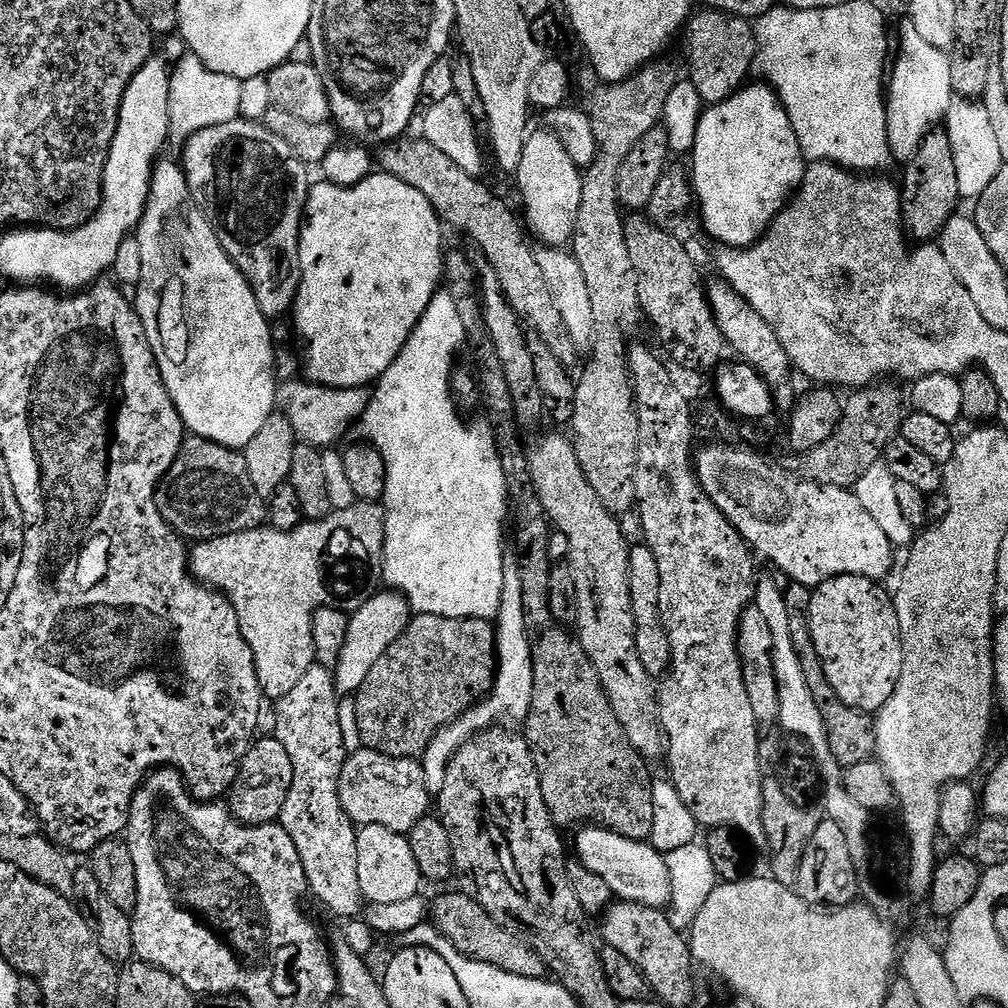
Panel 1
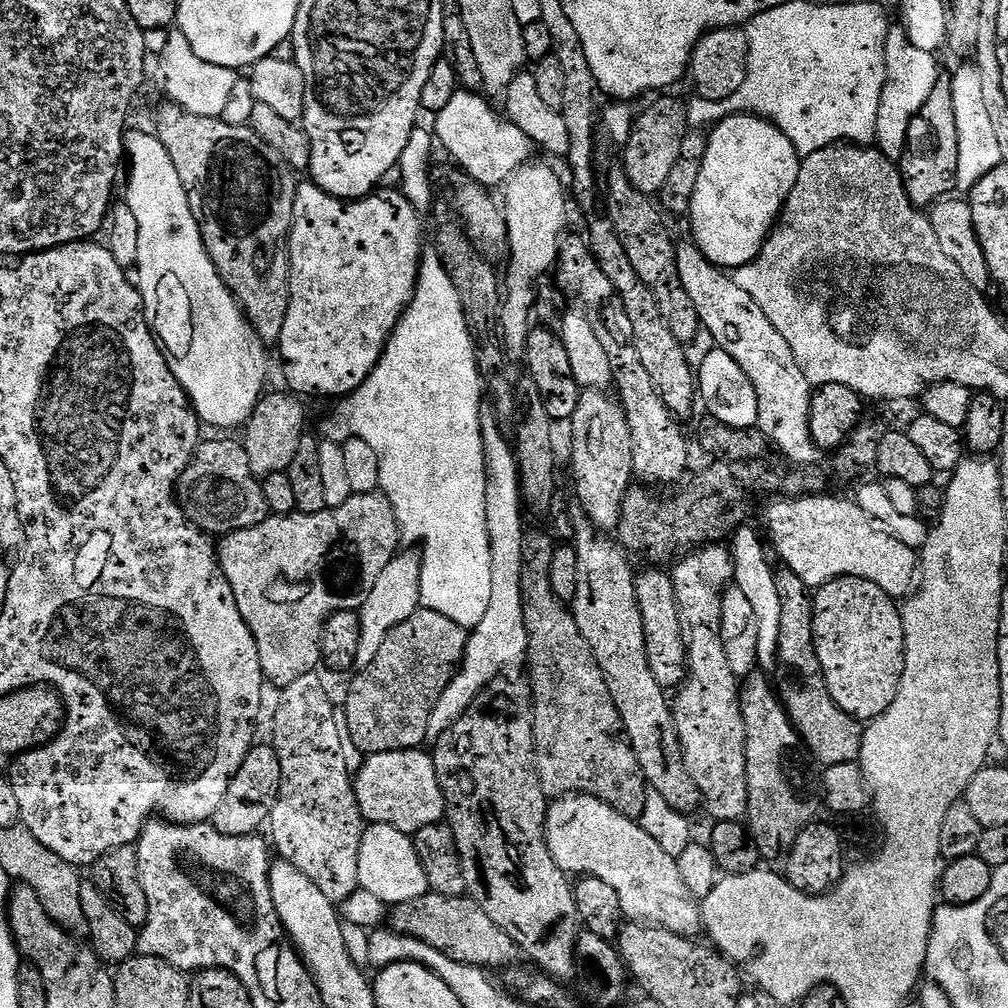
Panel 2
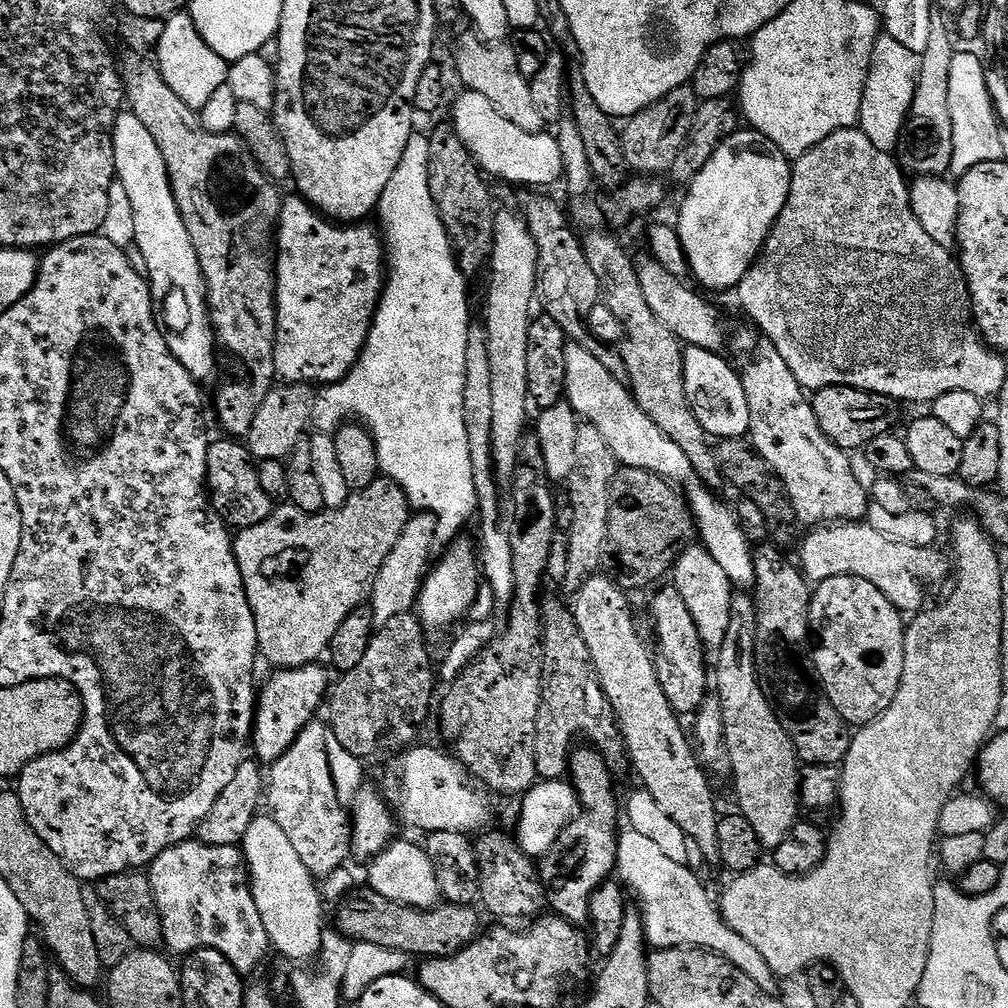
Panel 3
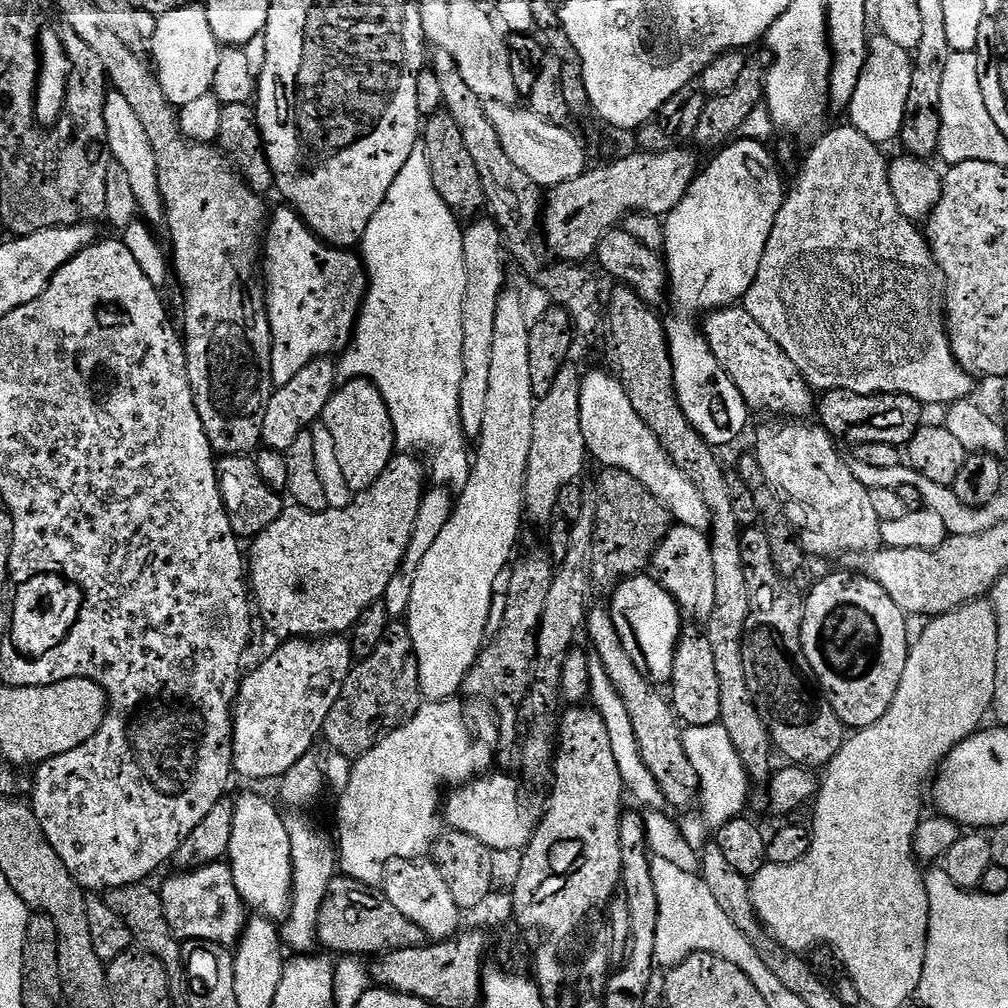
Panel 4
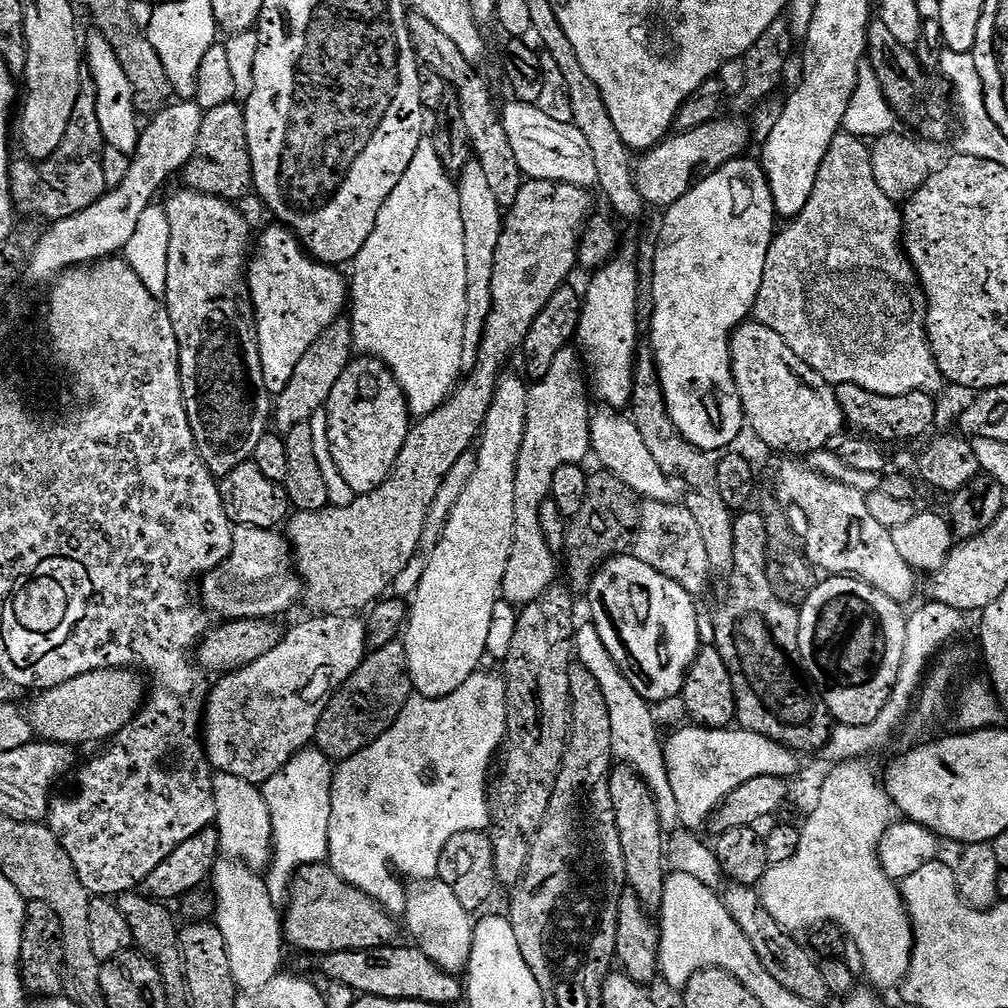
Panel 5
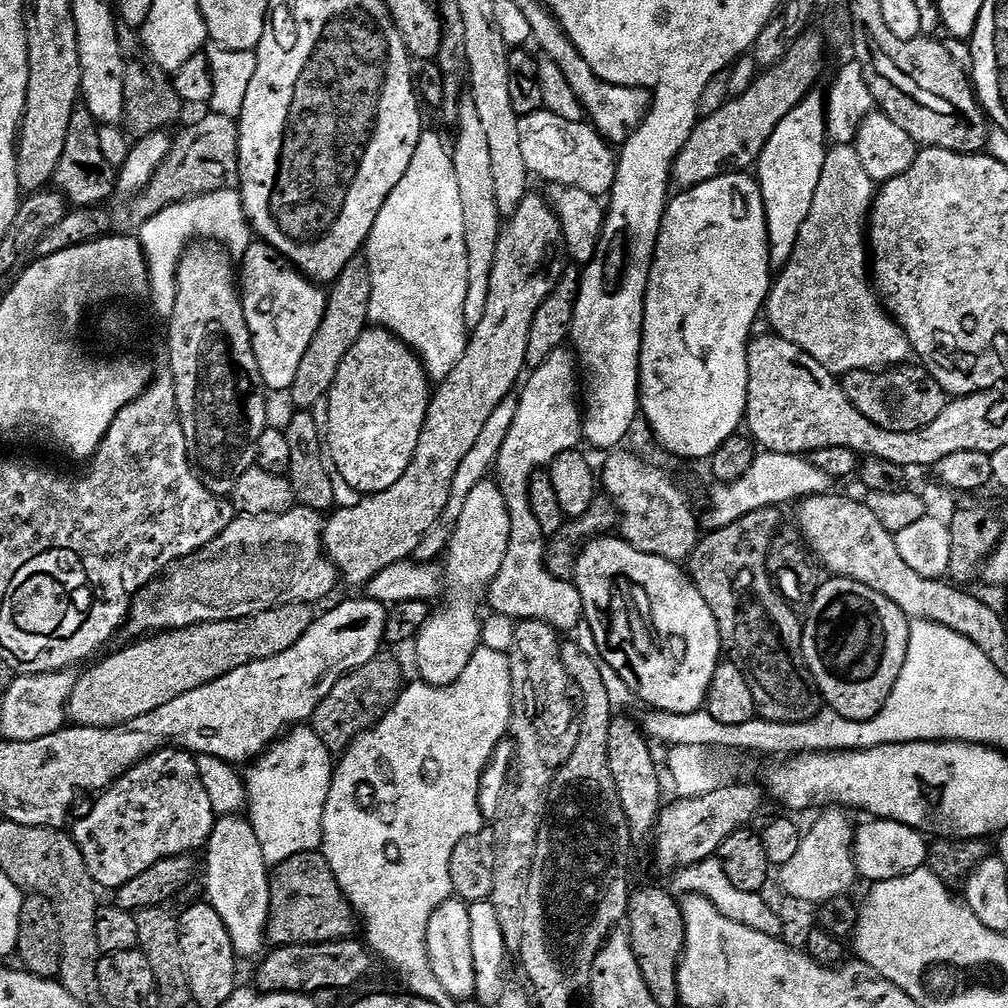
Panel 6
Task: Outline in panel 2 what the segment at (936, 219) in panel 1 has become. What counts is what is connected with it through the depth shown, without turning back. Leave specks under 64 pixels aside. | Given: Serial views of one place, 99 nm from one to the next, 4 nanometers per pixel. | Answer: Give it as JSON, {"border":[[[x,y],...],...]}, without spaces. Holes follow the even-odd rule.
{"border":[[[941,75],[940,80],[934,82],[934,90],[930,90],[930,98],[926,98],[922,110],[914,114],[910,122],[910,130],[906,134],[906,150],[898,161],[898,167],[900,176],[904,179],[906,194],[915,208],[931,209],[933,204],[945,199],[955,189],[958,178],[958,122],[954,118],[954,90],[951,75]]]}

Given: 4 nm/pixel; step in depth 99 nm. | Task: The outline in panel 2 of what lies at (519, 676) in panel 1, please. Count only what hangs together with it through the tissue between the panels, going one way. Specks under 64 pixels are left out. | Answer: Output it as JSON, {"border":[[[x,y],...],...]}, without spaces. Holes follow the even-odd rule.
{"border":[[[481,407],[480,425],[486,458],[486,520],[490,534],[490,554],[488,555],[488,573],[490,574],[488,603],[490,606],[486,610],[486,615],[478,622],[478,626],[471,629],[468,645],[464,651],[464,660],[456,669],[456,677],[450,682],[450,686],[446,686],[446,690],[442,690],[442,698],[438,698],[438,706],[434,706],[434,714],[430,714],[428,740],[432,742],[450,726],[454,726],[458,718],[468,713],[468,709],[475,705],[489,685],[503,673],[500,672],[503,668],[508,668],[511,664],[523,665],[528,654],[528,635],[522,614],[522,538],[526,531],[526,525],[524,525],[526,509],[520,494],[520,471],[516,461],[516,449],[510,443],[509,437],[508,440],[504,437],[507,435],[502,431],[500,423],[496,421],[496,414],[491,407]]]}

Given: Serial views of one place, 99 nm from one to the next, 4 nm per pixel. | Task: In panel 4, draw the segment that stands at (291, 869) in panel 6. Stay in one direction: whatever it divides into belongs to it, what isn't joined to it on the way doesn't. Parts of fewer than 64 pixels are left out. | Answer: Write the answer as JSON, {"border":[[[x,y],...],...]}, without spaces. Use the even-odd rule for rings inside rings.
{"border":[[[337,874],[326,890],[322,910],[318,910],[316,939],[323,947],[325,944],[329,948],[329,953],[361,958],[375,958],[394,950],[421,948],[426,942],[423,930],[396,909],[394,902],[387,900],[375,887],[343,874]]]}

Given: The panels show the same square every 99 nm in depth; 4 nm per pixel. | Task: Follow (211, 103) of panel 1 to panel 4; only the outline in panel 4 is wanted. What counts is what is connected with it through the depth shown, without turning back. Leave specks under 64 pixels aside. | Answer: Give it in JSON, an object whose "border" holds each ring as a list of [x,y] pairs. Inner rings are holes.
{"border":[[[189,2],[185,8],[157,16],[156,31],[150,37],[150,52],[151,48],[150,60],[156,77],[160,80],[166,98],[177,109],[185,108],[188,103],[202,98],[202,94],[211,92],[222,45],[214,38],[214,30],[210,30],[210,18],[206,18],[203,3]]]}

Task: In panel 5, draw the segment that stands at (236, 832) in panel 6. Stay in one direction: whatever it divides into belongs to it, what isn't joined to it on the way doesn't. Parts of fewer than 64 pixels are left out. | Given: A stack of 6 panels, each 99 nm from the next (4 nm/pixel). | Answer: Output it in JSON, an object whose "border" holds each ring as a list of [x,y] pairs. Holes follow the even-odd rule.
{"border":[[[221,858],[216,862],[216,869],[210,877],[210,892],[214,897],[214,923],[222,930],[222,938],[226,938],[226,950],[230,958],[230,974],[234,974],[234,982],[241,993],[251,994],[262,990],[266,982],[281,975],[280,963],[284,960],[284,929],[282,912],[270,898],[267,879],[257,869],[245,864],[242,860]]]}

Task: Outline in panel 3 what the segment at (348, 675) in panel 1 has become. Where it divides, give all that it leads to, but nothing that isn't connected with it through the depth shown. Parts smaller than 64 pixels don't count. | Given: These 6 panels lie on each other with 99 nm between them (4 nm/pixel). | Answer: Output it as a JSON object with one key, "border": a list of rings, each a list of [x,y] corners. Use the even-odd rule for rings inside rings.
{"border":[[[417,511],[409,515],[406,530],[402,530],[402,538],[398,538],[394,550],[390,550],[386,562],[382,562],[382,570],[378,570],[378,578],[372,587],[370,605],[376,626],[382,626],[390,622],[390,618],[411,612],[417,607],[420,588],[434,560],[432,547],[435,546],[436,540],[438,541],[438,525],[432,513]]]}

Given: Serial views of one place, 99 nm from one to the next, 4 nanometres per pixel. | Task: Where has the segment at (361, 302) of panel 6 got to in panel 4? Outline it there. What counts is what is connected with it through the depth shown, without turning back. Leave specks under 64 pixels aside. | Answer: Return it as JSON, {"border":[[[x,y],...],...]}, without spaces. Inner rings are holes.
{"border":[[[321,358],[310,362],[310,366],[302,366],[286,386],[276,388],[270,402],[266,406],[266,422],[262,422],[262,444],[265,448],[273,448],[285,453],[290,445],[298,439],[298,434],[309,431],[312,425],[323,417],[330,398],[336,393],[337,361],[332,358]]]}

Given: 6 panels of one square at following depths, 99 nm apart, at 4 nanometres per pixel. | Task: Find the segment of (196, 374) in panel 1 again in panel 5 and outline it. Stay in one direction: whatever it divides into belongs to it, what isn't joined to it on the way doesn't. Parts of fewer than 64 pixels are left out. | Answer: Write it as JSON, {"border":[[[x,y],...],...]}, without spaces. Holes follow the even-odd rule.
{"border":[[[92,34],[86,40],[86,72],[96,87],[96,101],[98,102],[98,126],[102,126],[104,143],[127,154],[136,151],[141,125],[136,125],[138,113],[134,102],[134,86],[130,86],[130,78],[126,78],[126,70],[122,70],[122,62],[118,62],[118,54],[114,54],[114,46],[106,42],[106,38],[99,34]]]}

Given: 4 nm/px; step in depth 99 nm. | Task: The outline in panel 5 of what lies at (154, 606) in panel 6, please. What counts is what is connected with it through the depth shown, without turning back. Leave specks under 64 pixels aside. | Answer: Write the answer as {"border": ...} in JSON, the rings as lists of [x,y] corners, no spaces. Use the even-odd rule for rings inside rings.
{"border":[[[237,527],[232,534],[232,549],[230,550],[230,554],[214,570],[204,573],[199,584],[201,596],[199,596],[199,599],[202,601],[203,607],[207,609],[209,613],[215,614],[215,612],[217,612],[217,614],[220,615],[220,618],[223,618],[224,620],[267,620],[269,618],[276,618],[279,617],[279,612],[284,612],[287,608],[294,607],[296,603],[301,603],[302,600],[302,581],[300,573],[296,570],[291,543],[283,531],[270,528]]]}

